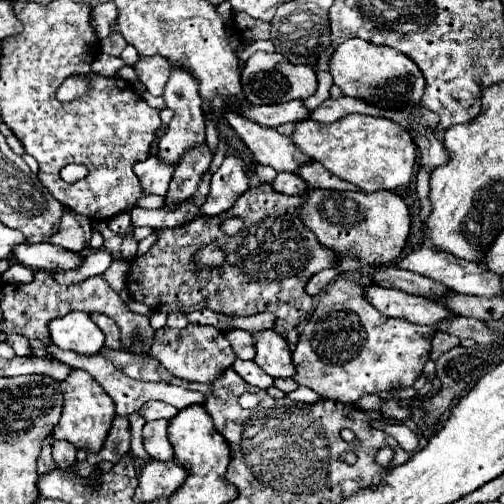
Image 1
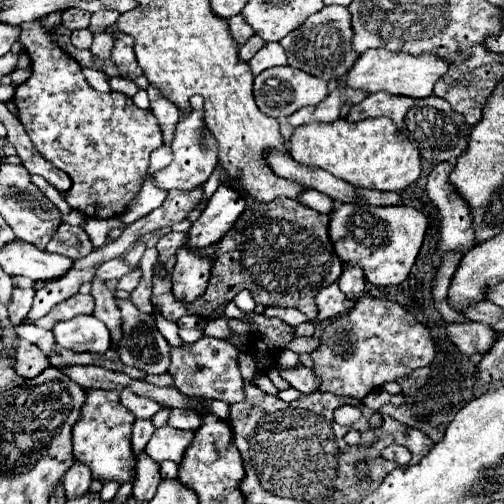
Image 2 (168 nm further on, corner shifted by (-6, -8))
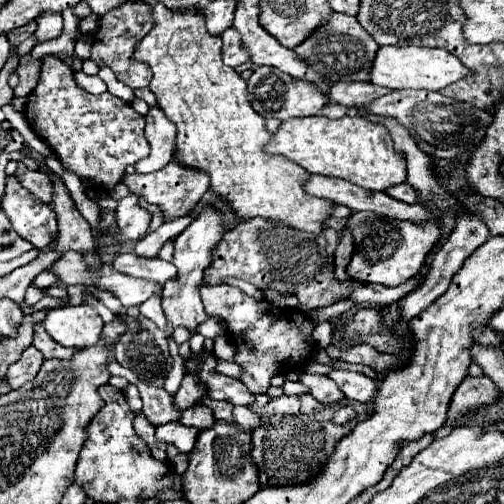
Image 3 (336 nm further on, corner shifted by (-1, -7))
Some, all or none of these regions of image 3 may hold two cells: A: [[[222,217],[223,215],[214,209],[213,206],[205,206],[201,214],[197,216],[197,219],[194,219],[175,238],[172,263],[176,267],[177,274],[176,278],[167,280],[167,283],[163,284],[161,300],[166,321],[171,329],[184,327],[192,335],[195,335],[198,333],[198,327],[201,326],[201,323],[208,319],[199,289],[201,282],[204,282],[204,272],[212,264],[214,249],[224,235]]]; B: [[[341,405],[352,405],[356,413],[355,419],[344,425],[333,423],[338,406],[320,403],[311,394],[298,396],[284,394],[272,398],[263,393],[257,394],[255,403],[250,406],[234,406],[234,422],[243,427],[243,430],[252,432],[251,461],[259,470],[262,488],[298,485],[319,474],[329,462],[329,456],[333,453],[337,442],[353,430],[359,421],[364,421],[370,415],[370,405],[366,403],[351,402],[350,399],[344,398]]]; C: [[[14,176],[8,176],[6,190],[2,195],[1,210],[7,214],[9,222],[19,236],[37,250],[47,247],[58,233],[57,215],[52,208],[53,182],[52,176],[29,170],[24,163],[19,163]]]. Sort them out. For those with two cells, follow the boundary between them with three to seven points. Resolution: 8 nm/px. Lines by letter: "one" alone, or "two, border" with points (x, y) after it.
A: one
B: two, border (250, 406), (261, 418), (259, 425), (252, 431)
C: two, border (14, 176), (19, 183), (42, 202), (51, 204)

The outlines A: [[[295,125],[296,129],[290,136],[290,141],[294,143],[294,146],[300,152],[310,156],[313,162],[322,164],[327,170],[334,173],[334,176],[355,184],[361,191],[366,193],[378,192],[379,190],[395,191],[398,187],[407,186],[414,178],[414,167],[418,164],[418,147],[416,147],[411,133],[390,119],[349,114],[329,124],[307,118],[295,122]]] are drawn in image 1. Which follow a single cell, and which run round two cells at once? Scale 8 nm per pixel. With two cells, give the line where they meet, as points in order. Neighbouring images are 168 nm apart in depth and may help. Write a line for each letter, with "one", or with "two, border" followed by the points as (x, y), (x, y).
A: one

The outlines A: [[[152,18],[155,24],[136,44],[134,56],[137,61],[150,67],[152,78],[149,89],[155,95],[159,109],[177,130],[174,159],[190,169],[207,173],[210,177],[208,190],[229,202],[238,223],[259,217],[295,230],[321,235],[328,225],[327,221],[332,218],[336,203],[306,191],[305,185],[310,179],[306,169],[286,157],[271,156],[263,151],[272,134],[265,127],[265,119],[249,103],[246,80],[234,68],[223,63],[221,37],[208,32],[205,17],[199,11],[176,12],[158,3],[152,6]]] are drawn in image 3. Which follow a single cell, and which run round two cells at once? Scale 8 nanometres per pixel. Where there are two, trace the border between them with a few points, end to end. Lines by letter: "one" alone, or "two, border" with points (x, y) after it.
A: one

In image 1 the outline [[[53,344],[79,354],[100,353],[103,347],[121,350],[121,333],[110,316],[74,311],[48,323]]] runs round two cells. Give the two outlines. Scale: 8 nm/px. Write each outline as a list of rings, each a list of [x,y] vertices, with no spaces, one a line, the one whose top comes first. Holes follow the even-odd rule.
[[[74,311],[54,318],[48,323],[48,330],[51,342],[64,350],[92,355],[104,347],[105,336],[87,312]]]
[[[99,312],[89,313],[89,316],[105,336],[104,347],[111,348],[111,350],[121,350],[121,333],[116,322],[110,316]]]

